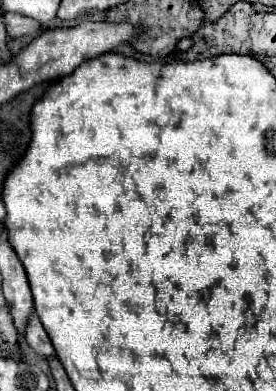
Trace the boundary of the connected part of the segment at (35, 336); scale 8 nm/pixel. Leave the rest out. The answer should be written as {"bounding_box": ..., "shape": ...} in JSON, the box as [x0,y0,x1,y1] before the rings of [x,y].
{"bounding_box":[23,313,55,359],"shape":[[[31,313],[29,321],[25,323],[25,331],[23,331],[23,337],[25,341],[29,343],[31,349],[35,349],[39,355],[43,355],[45,359],[49,359],[49,353],[55,353],[53,345],[51,345],[51,339],[47,335],[47,331],[43,329],[37,313]]]}

